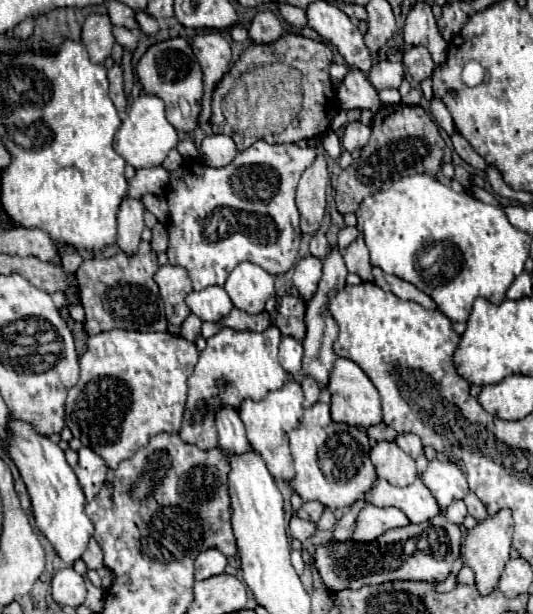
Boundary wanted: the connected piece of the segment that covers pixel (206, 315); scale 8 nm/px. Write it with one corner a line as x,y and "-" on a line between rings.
223,287
193,291
187,295
187,305
201,321
219,321
233,309
233,303

